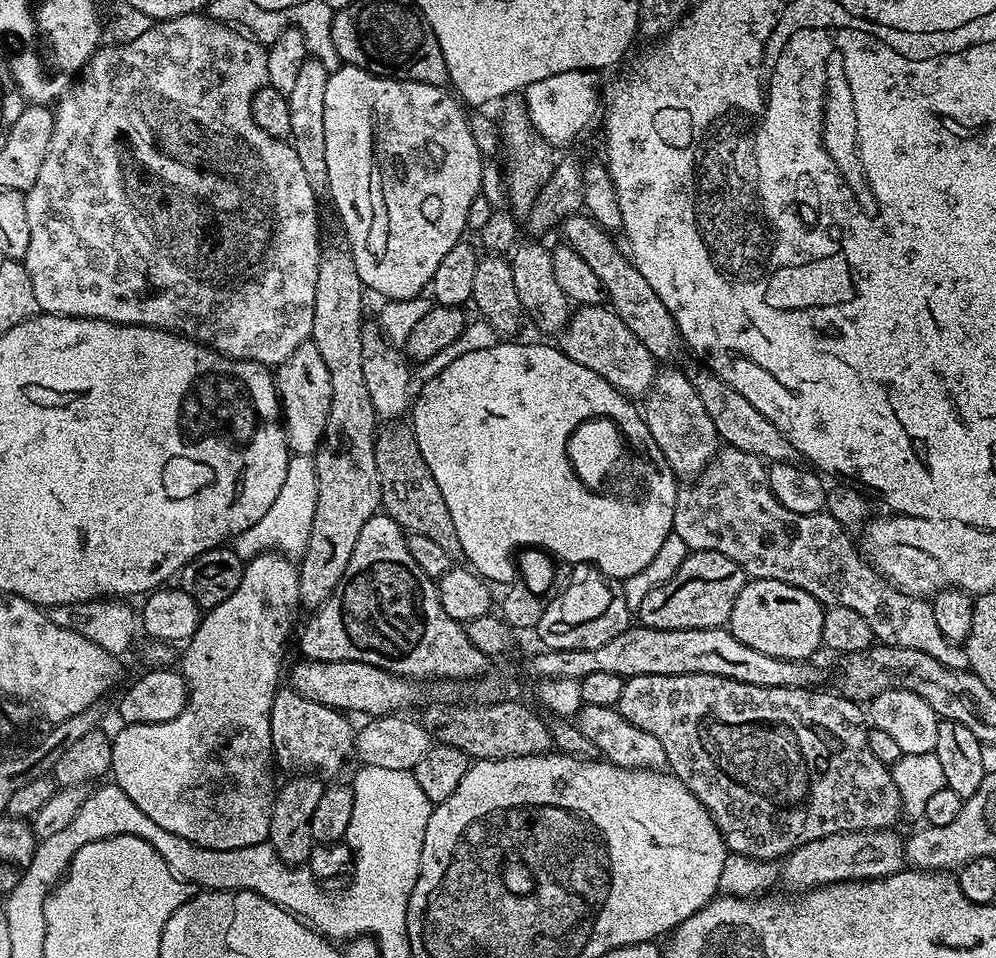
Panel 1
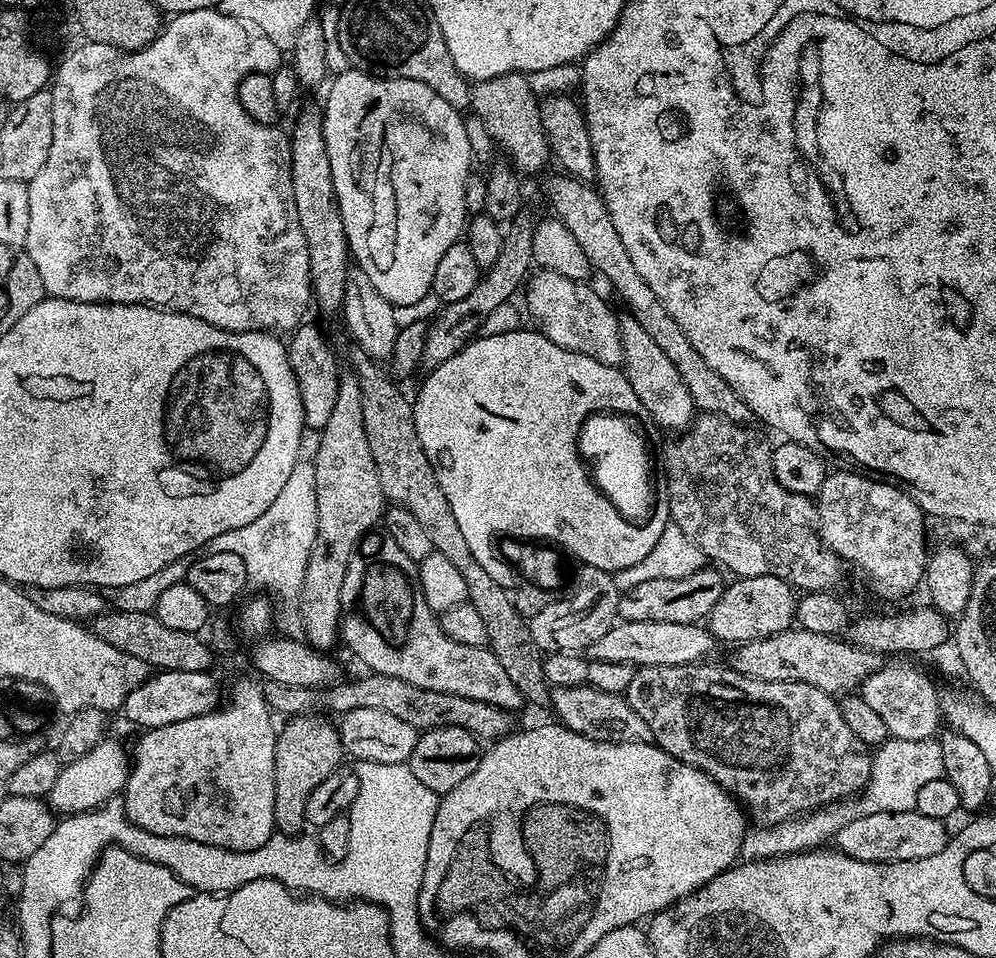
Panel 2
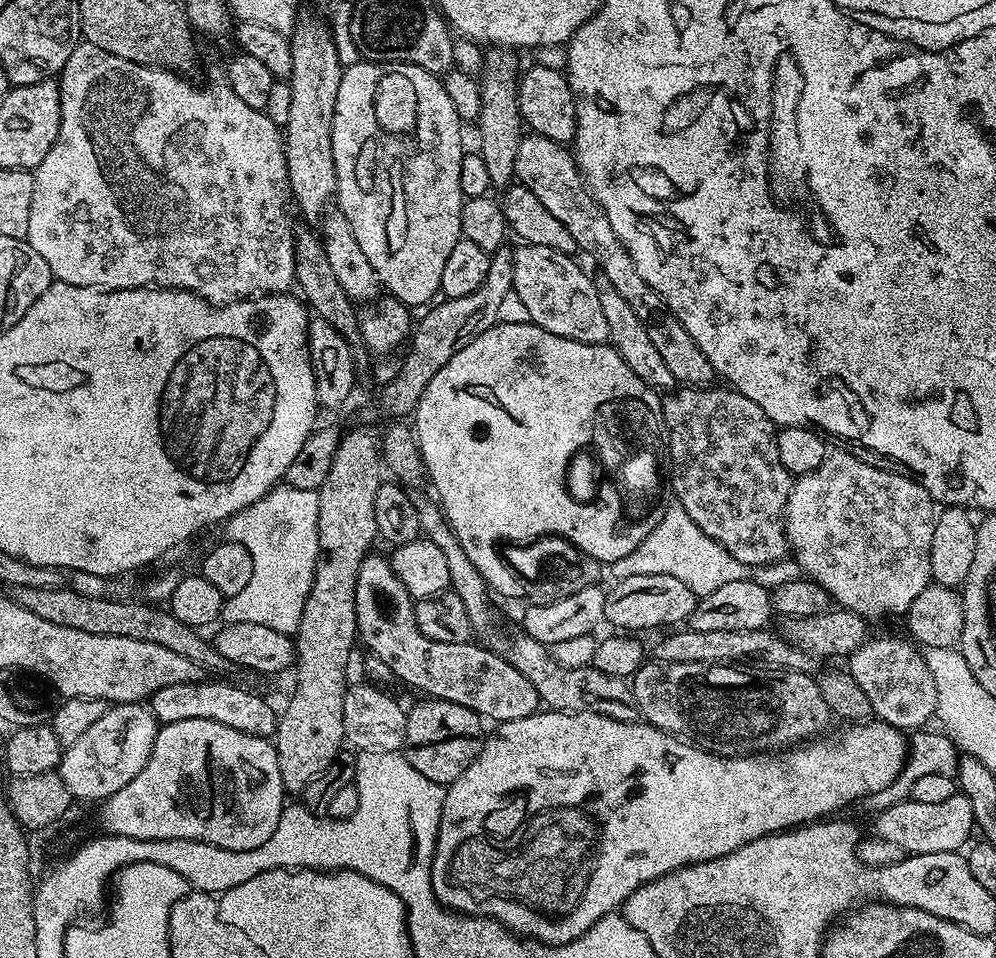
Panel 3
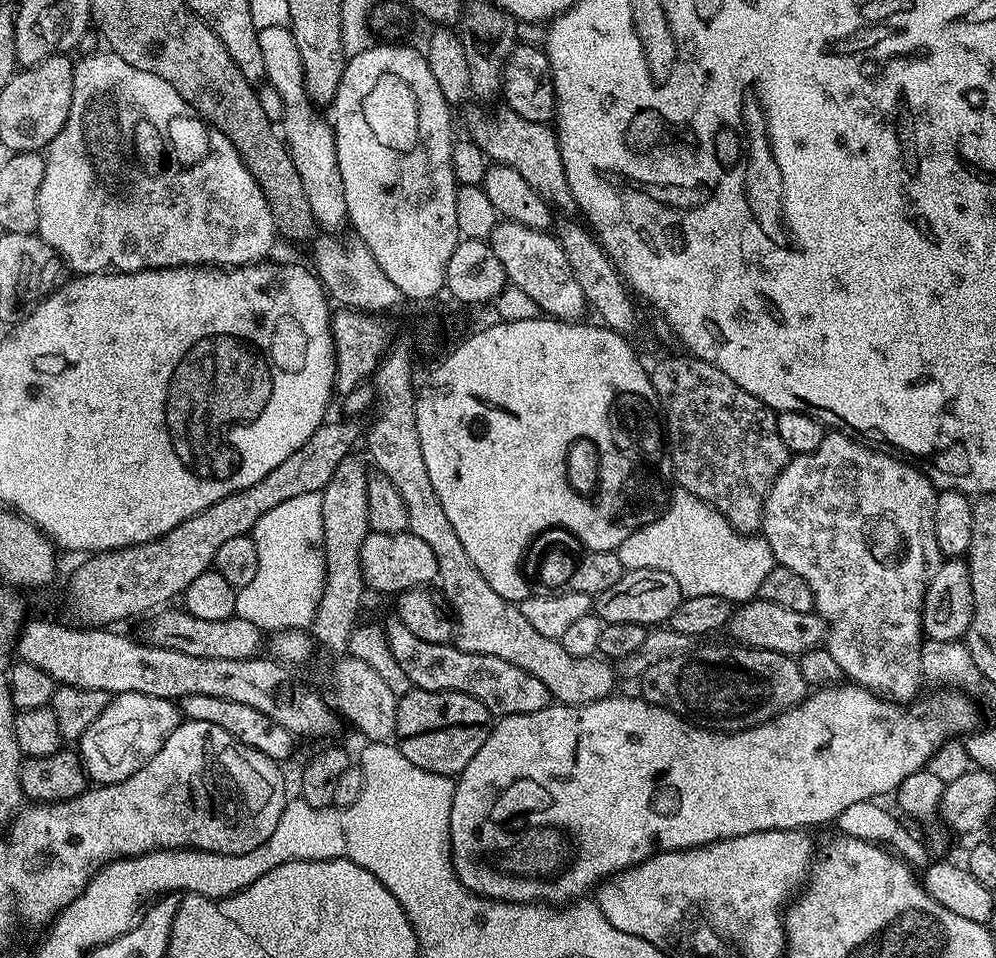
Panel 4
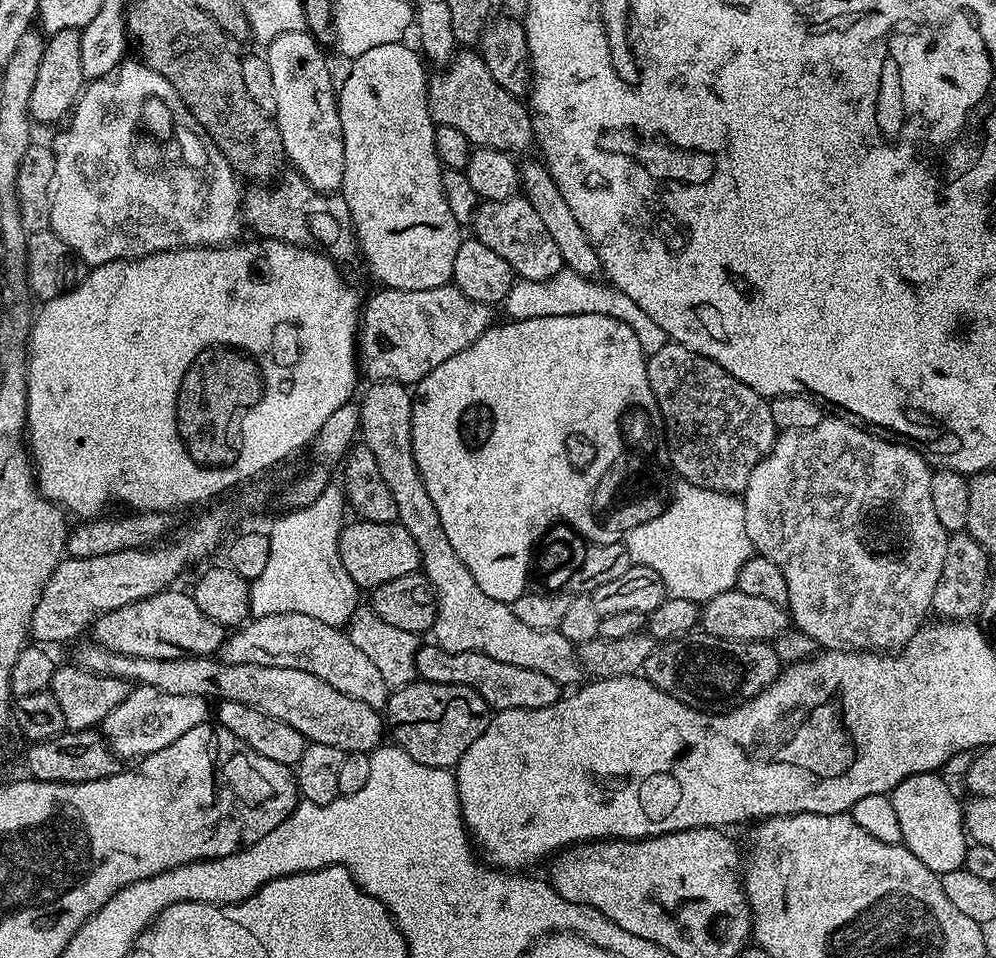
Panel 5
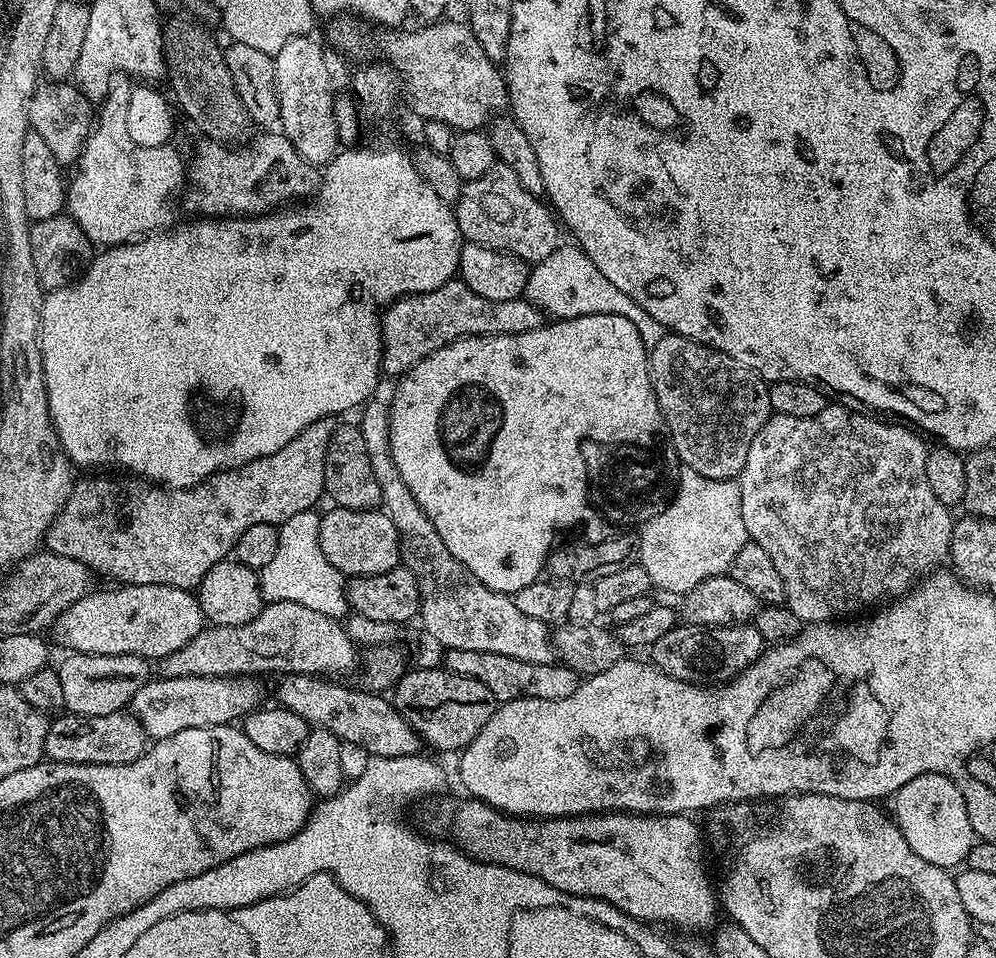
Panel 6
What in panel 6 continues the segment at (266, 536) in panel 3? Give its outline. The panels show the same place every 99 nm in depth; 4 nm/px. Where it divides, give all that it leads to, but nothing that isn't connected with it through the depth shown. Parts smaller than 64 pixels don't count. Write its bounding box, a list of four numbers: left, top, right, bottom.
[258,510,350,618]

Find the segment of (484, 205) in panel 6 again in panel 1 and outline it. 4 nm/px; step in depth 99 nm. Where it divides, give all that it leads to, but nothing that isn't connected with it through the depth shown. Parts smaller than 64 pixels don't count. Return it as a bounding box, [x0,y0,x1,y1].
[558,304,658,398]

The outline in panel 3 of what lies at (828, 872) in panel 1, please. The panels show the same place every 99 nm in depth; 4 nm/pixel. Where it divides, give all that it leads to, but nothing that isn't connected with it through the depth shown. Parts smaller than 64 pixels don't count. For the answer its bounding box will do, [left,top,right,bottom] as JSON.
[876,794,976,856]

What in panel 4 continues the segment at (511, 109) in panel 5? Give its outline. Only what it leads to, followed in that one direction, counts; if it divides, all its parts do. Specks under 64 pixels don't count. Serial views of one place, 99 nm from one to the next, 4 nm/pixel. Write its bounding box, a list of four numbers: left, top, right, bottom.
[468,110,577,214]

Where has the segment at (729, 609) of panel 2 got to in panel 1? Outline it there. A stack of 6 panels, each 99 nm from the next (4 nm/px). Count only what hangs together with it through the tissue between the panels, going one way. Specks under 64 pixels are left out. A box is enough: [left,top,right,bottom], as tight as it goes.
[726,579,825,661]

